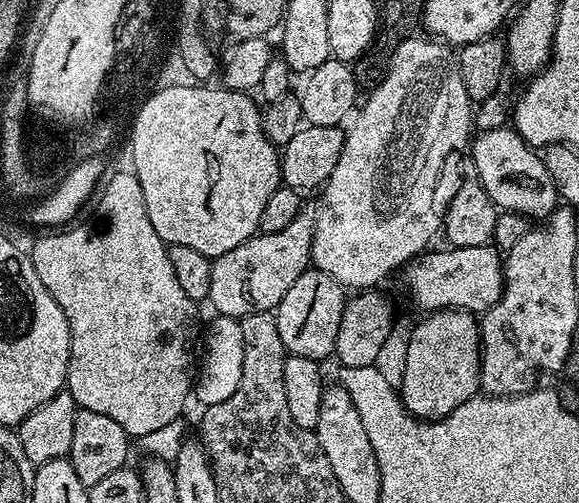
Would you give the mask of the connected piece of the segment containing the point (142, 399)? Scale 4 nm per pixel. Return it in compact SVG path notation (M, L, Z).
M133 172L112 174L109 175L105 185L101 187L102 199L98 202L98 211L95 212L91 222L86 222L83 226L74 224L69 228L59 229L57 232L43 233L46 235L36 239L34 247L28 250L28 257L36 268L36 276L40 276L44 288L50 290L50 295L56 300L56 304L60 304L60 308L68 320L70 359L68 360L65 389L70 392L72 400L75 401L78 408L109 416L111 420L116 420L116 424L120 424L120 428L124 428L126 435L140 439L146 433L155 432L164 424L183 417L182 409L186 406L186 397L188 399L191 397L192 387L196 381L196 339L200 334L199 307L185 294L184 288L180 288L180 280L176 280L176 271L172 268L168 243L160 237L156 228L152 228L152 220L148 220L148 212L144 208L144 192L140 192L140 180Z

